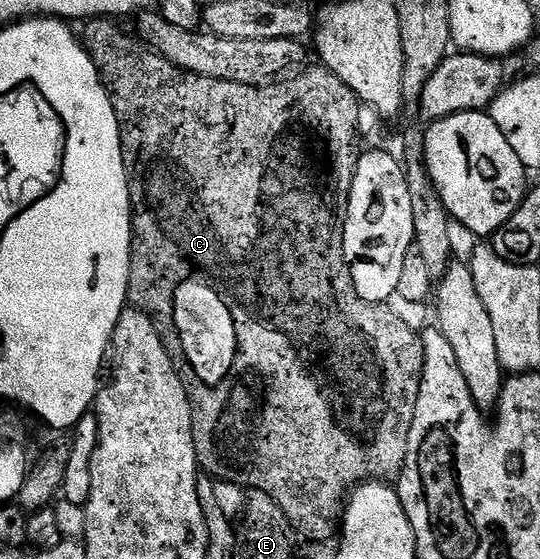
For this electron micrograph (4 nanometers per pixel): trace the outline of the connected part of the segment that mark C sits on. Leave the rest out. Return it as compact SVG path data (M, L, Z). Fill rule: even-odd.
M107 16L85 21L83 23L84 34L82 33L82 41L89 56L92 57L93 64L96 65L96 70L100 74L102 84L112 101L112 107L116 113L118 128L120 129L120 143L122 144L124 167L128 173L128 191L130 192L130 200L132 201L132 255L130 256L128 296L136 296L135 300L140 300L142 298L142 292L166 292L164 294L164 300L166 300L166 296L168 296L168 300L172 300L170 342L174 338L174 348L166 348L166 352L171 356L174 368L180 373L182 384L188 390L188 396L192 400L192 431L194 432L194 448L196 449L196 461L199 469L203 473L211 474L213 479L230 481L243 488L247 488L249 491L257 490L266 496L270 496L270 500L274 500L274 504L278 504L278 508L282 508L282 512L288 517L288 522L292 526L293 531L299 537L301 534L306 541L328 542L332 537L333 541L342 526L341 518L346 505L346 499L357 486L366 482L387 483L389 480L399 479L400 471L403 470L404 461L406 460L408 437L410 436L410 428L414 424L414 412L418 404L420 381L422 380L422 372L424 371L424 346L420 342L420 334L417 331L411 330L400 317L394 316L394 312L387 304L362 300L362 296L358 296L358 292L354 288L354 280L350 276L348 261L344 255L344 217L348 215L350 188L354 184L354 172L356 171L356 165L362 153L362 147L360 147L362 145L362 139L360 129L358 128L358 112L362 103L356 97L356 93L350 88L346 88L346 84L342 84L342 80L338 80L338 76L334 76L334 72L330 72L323 64L315 64L316 66L310 67L309 70L301 69L299 73L292 76L297 76L297 78L289 77L287 80L280 80L275 84L266 86L247 86L246 84L234 84L226 80L210 80L206 76L198 76L197 74L191 74L182 68L178 68L170 60L156 53L155 50L146 48L145 43L141 42L135 33L127 34L120 25L121 23L119 21ZM202 362L210 362L214 366L220 366L222 372L224 372L224 376L220 380L204 386L202 378L196 374L198 370L194 368L194 366L200 366Z

